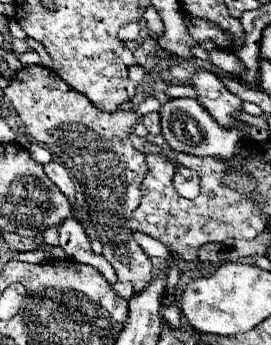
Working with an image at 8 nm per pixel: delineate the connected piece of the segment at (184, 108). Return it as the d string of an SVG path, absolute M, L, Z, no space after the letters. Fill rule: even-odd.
M193 98L167 100L161 106L159 116L161 116L161 126L163 126L161 134L175 152L185 152L185 154L193 154L193 156L217 156L221 160L229 160L229 156L233 156L233 152L237 152L237 148L241 148L241 140L245 138L245 134L239 130L221 128L209 116L209 112L205 112L205 108L201 108L197 104L197 100L193 100Z

